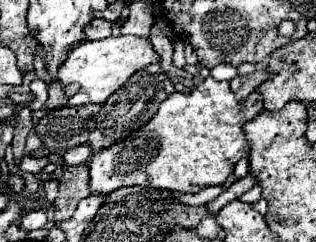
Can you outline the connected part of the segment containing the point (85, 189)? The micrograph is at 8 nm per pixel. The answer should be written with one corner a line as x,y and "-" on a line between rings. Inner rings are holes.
65,166
59,178
59,194
55,200
55,222
73,216
79,200
87,198
89,190
89,166

